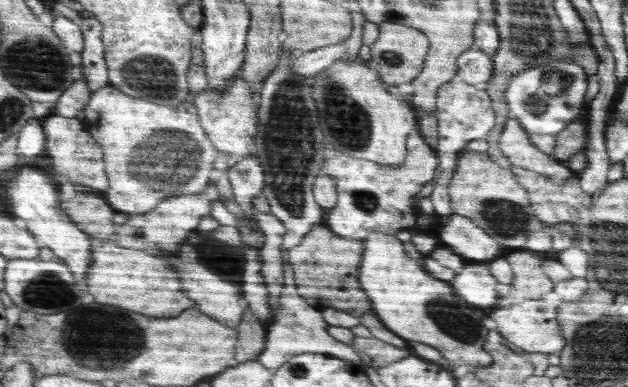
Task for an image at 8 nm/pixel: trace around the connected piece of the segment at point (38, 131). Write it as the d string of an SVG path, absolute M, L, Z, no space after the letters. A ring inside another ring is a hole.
M32 117L18 133L18 154L24 166L37 166L38 156L45 151L45 141L43 125Z

